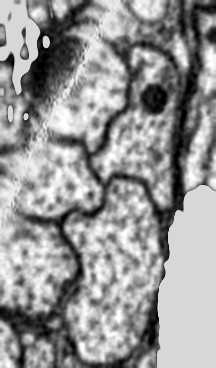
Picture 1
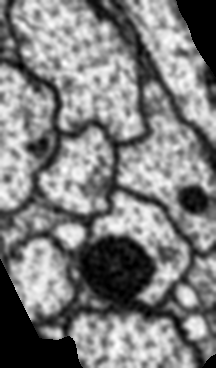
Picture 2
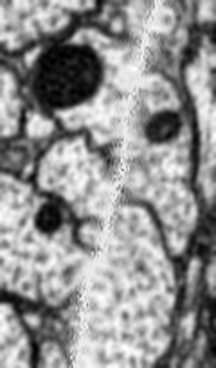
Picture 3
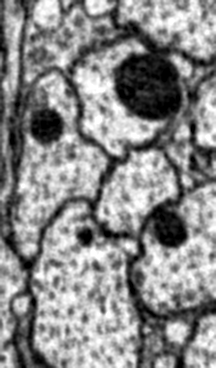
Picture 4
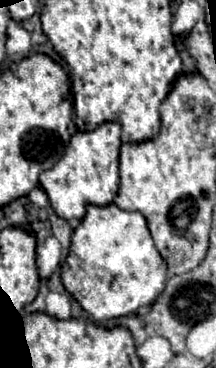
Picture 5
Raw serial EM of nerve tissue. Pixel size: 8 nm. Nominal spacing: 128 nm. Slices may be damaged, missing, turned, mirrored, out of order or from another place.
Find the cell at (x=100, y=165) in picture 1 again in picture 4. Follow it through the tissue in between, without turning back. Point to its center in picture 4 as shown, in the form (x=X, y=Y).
(x=58, y=164)

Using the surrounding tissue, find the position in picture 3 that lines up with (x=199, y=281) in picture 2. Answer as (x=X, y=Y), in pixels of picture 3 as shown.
(x=136, y=25)

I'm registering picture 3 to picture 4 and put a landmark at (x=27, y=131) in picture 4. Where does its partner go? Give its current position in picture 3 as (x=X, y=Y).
(x=186, y=140)

